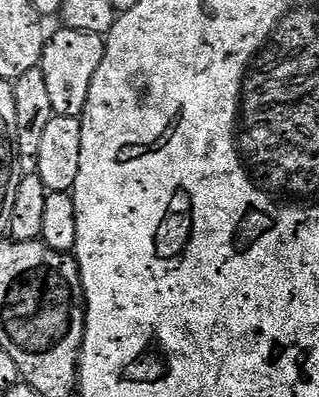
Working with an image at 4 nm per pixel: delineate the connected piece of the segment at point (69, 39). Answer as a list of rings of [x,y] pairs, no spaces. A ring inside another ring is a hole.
[[[58,29],[46,41],[40,64],[44,73],[44,81],[48,84],[48,93],[52,100],[55,115],[79,118],[88,101],[88,89],[92,89],[92,77],[96,77],[96,69],[100,69],[100,61],[104,61],[106,52],[105,38],[96,33],[82,33]]]

